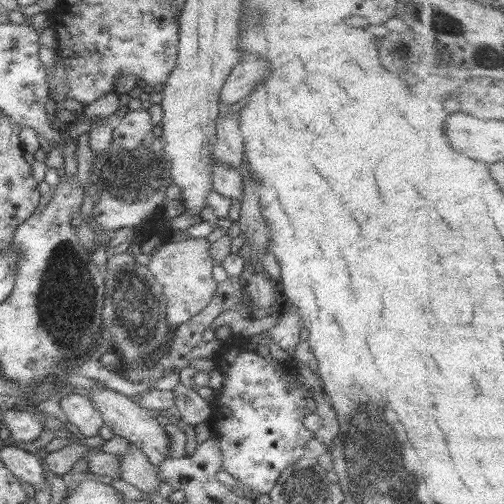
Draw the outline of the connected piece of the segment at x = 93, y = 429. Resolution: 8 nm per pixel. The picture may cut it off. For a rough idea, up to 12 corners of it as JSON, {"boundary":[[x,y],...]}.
{"boundary":[[68,390],[59,400],[67,421],[82,437],[105,434],[89,398]]}

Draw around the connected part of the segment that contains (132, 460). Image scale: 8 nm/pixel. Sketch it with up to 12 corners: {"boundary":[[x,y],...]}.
{"boundary":[[133,445],[120,462],[120,479],[156,494],[157,468]]}

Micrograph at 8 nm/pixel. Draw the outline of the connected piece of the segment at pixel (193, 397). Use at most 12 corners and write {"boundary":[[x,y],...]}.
{"boundary":[[178,382],[174,412],[182,425],[205,422],[212,410],[208,399]]}

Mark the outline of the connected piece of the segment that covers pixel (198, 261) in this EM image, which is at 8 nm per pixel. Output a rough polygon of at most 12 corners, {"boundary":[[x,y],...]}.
{"boundary":[[168,238],[145,266],[171,332],[216,288],[207,239]]}

